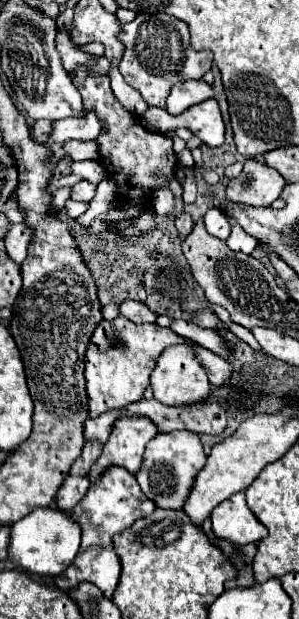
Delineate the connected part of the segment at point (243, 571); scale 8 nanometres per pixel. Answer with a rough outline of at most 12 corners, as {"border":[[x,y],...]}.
{"border":[[210,520],[202,530],[238,570],[240,586],[254,586],[256,544],[240,546],[216,538]]}

